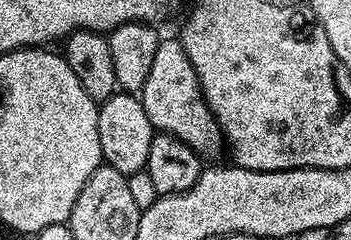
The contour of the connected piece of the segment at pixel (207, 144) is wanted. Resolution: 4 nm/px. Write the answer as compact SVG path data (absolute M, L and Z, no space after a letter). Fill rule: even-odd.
M160 40L157 55L153 55L149 79L145 79L141 100L145 115L149 115L149 123L156 131L181 139L181 143L193 147L193 151L204 159L224 152L225 134L219 130L217 119L211 114L197 79L197 71L193 71L193 63L189 63L189 55L185 55L179 40Z

